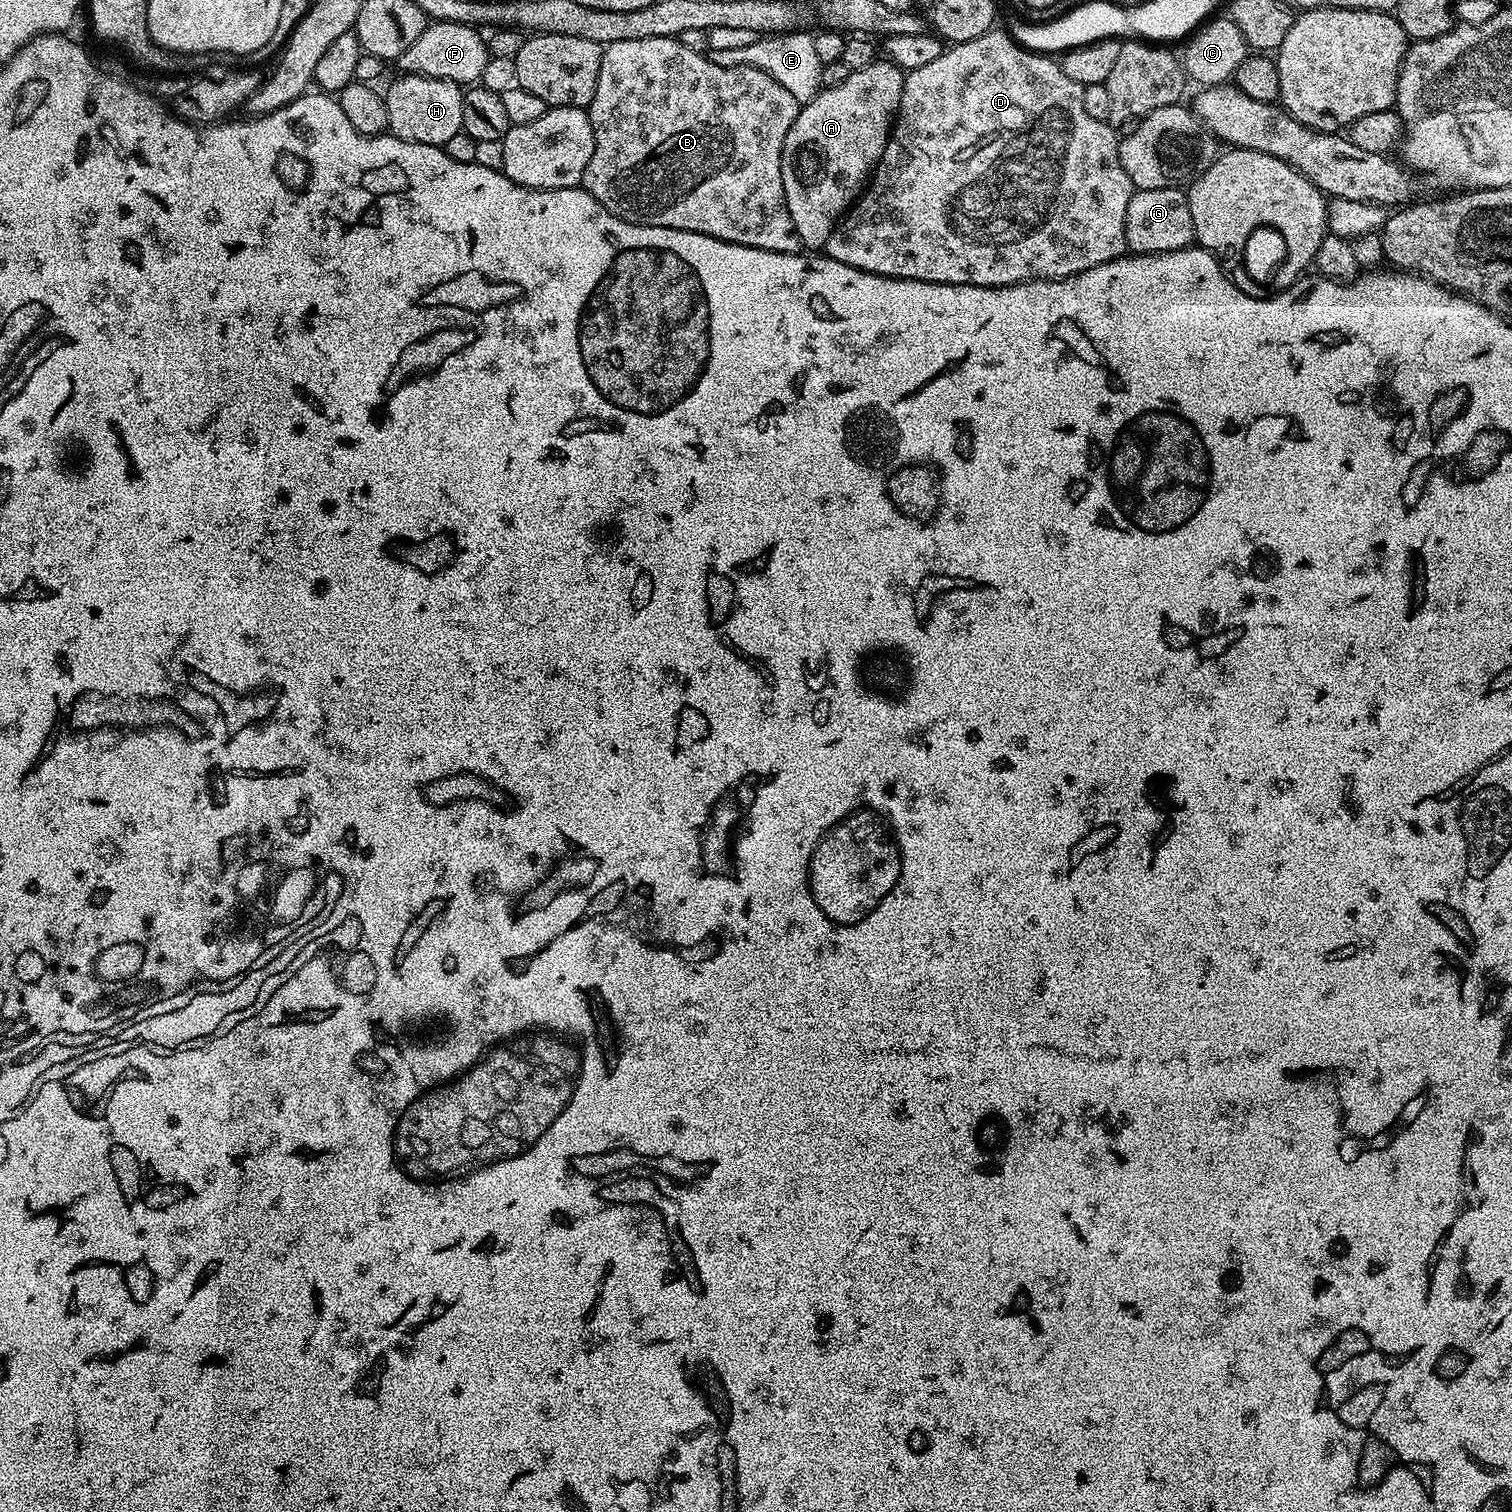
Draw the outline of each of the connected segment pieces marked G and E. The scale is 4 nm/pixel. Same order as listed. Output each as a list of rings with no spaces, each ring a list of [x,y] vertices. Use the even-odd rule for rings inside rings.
[[[1137,188],[1126,206],[1126,234],[1128,252],[1137,256],[1162,254],[1189,247],[1196,240],[1194,218],[1190,218],[1187,191],[1178,188]]]
[[[682,30],[679,36],[682,46],[687,46],[689,50],[706,53],[710,62],[714,66],[746,66],[762,70],[778,82],[778,86],[783,86],[785,90],[790,90],[794,98],[800,105],[805,105],[813,100],[820,90],[820,79],[824,65],[818,62],[818,54],[814,50],[814,35],[811,31],[801,30],[798,32],[782,32],[779,34],[764,34],[759,38],[752,38],[749,44],[736,44],[733,48],[712,48],[708,49],[709,33],[702,30]]]

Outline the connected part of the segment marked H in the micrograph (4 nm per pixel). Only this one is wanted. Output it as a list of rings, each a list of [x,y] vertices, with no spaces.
[[[400,74],[397,77],[384,96],[388,111],[388,132],[391,135],[402,138],[406,142],[442,146],[446,142],[450,142],[450,138],[454,138],[454,134],[462,131],[462,102],[464,101],[465,89],[461,85],[456,84],[453,80],[430,78],[429,76]]]

